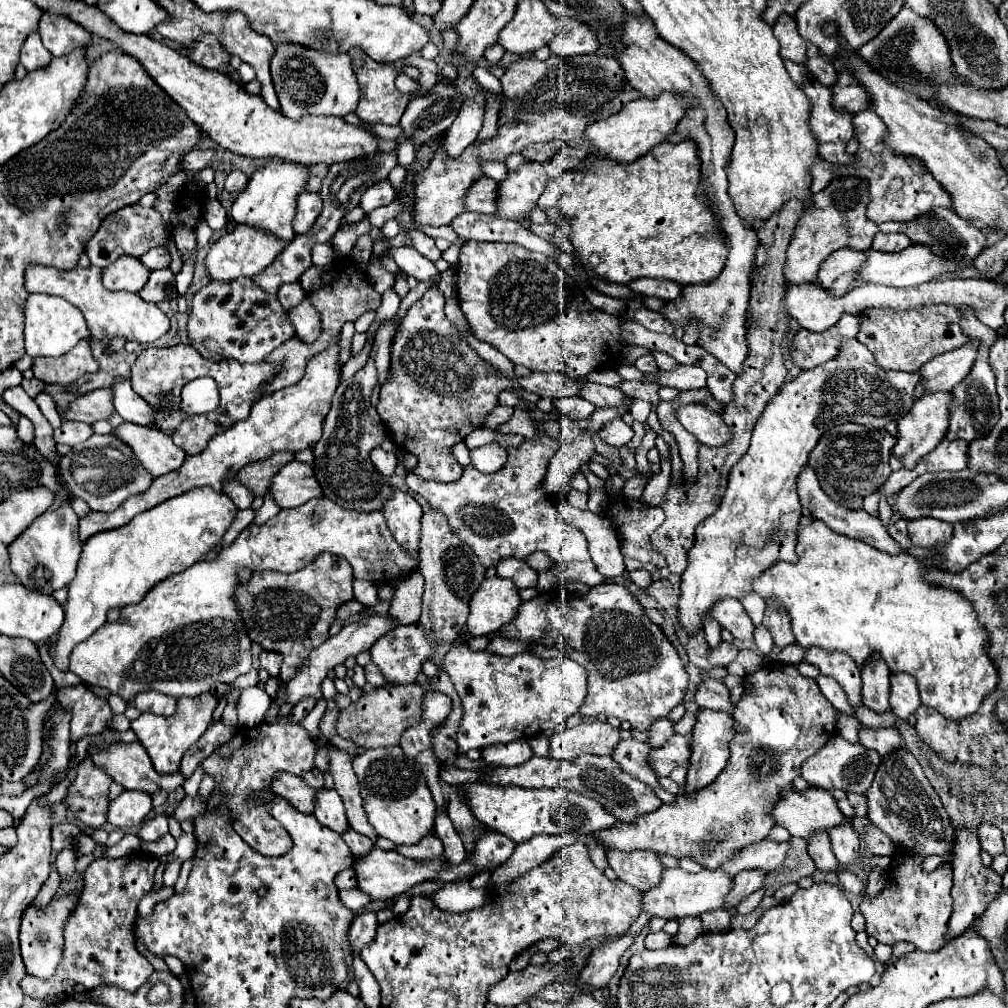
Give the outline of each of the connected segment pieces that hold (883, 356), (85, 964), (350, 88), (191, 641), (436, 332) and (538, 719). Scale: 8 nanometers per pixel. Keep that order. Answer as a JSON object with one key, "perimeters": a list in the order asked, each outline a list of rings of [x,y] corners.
{"perimeters":[[[[935,305],[921,307],[917,311],[889,311],[889,309],[869,309],[861,315],[861,331],[857,339],[869,347],[877,363],[893,371],[919,371],[933,357],[957,349],[969,341],[961,331],[961,311],[955,307]]],[[[133,853],[129,857],[119,857],[119,859],[107,859],[99,857],[95,859],[87,869],[85,869],[85,895],[81,897],[81,907],[73,913],[73,919],[69,919],[69,927],[65,929],[65,959],[61,967],[57,969],[57,975],[53,979],[40,979],[29,974],[21,979],[21,991],[23,995],[45,1001],[47,997],[65,995],[63,981],[73,981],[73,983],[83,983],[87,989],[93,989],[101,983],[117,985],[125,991],[137,991],[141,983],[149,977],[149,971],[153,971],[151,963],[137,951],[135,947],[135,933],[133,933],[133,923],[137,915],[137,903],[145,893],[151,891],[153,887],[153,875],[157,869],[159,861],[155,857],[147,857],[145,853]]],[[[277,43],[271,55],[271,77],[281,113],[291,119],[299,119],[301,115],[345,117],[355,111],[359,101],[359,83],[347,53],[317,51],[299,43]]],[[[327,497],[311,499],[295,509],[281,509],[279,515],[269,519],[263,525],[251,523],[245,527],[239,537],[227,547],[221,549],[215,559],[201,559],[193,567],[175,577],[167,577],[157,583],[141,603],[121,607],[121,617],[113,623],[99,627],[87,641],[79,643],[71,653],[69,671],[79,675],[83,683],[105,687],[111,693],[123,697],[127,703],[135,699],[141,691],[161,691],[173,697],[195,697],[215,689],[219,683],[231,683],[239,675],[251,671],[251,639],[247,635],[243,617],[239,613],[235,601],[235,589],[239,583],[239,571],[279,571],[279,573],[295,573],[309,565],[317,553],[335,553],[345,557],[353,567],[355,579],[369,579],[373,583],[387,583],[397,577],[407,577],[417,561],[413,555],[403,551],[397,545],[393,535],[387,529],[383,513],[359,513],[347,511]]],[[[429,289],[425,295],[407,311],[403,317],[391,345],[391,377],[381,387],[381,399],[377,403],[377,413],[387,429],[387,437],[399,447],[403,447],[407,453],[413,453],[419,459],[417,469],[413,473],[433,479],[433,481],[453,481],[461,477],[463,467],[449,455],[449,447],[463,441],[473,429],[481,427],[485,423],[485,417],[493,411],[497,405],[497,397],[505,389],[523,389],[537,393],[539,397],[549,399],[561,399],[577,395],[579,385],[577,379],[565,377],[561,373],[541,373],[533,371],[527,377],[507,377],[497,367],[493,367],[489,361],[479,357],[475,349],[465,343],[465,339],[459,335],[457,325],[447,319],[445,315],[445,299],[439,289]]],[[[457,645],[443,657],[441,667],[449,675],[463,705],[463,717],[457,729],[459,753],[483,749],[493,743],[529,739],[541,731],[555,729],[579,711],[587,695],[585,669],[567,655],[543,661],[529,651],[501,657]]]]}

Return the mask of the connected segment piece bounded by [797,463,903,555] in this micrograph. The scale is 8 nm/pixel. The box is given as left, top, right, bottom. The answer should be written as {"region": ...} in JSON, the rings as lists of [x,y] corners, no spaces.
{"region":[[[809,463],[805,465],[805,469],[801,471],[801,475],[799,475],[799,479],[797,479],[797,491],[799,491],[801,505],[807,507],[815,519],[821,519],[821,521],[823,521],[827,527],[831,527],[833,531],[845,533],[847,537],[853,537],[853,539],[861,539],[861,541],[869,543],[871,547],[881,549],[881,551],[887,551],[887,553],[891,553],[891,555],[897,555],[897,553],[903,551],[903,549],[897,547],[897,543],[887,535],[887,527],[885,527],[877,517],[869,515],[869,513],[863,511],[863,509],[861,509],[861,511],[847,509],[847,507],[843,507],[841,503],[835,503],[833,499],[829,499],[829,495],[821,489],[821,485],[819,485],[819,481],[817,481],[815,469],[813,469]]]}

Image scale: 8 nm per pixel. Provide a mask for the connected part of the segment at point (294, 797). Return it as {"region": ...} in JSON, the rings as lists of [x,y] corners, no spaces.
{"region":[[[277,773],[273,779],[273,791],[287,799],[293,807],[297,807],[301,813],[311,815],[313,807],[315,807],[315,799],[319,789],[309,787],[303,779],[289,775],[289,773]]]}

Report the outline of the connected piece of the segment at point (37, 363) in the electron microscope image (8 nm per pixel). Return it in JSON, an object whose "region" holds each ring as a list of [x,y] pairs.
{"region":[[[81,339],[71,351],[61,357],[35,357],[33,375],[43,383],[69,385],[83,373],[97,371],[97,361],[91,357],[89,341]]]}

